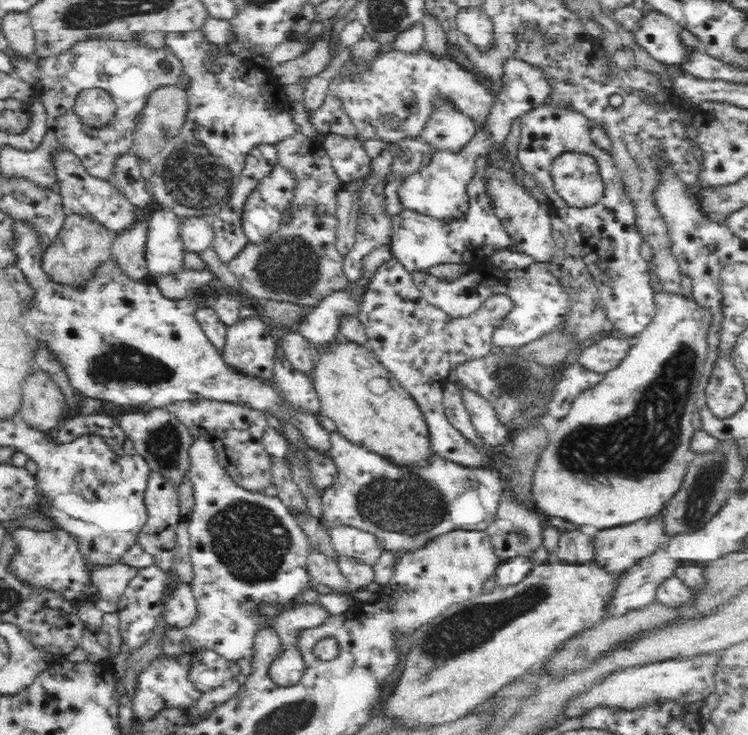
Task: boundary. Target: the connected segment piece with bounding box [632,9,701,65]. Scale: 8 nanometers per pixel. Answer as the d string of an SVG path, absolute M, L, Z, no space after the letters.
M646 9L640 26L632 34L635 42L642 46L652 58L664 64L678 65L689 63L694 52L701 51L700 48L690 47L682 41L682 37L680 37L682 29L682 25L678 21Z

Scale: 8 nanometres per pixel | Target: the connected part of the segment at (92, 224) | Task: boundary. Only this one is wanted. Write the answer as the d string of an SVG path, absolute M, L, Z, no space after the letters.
M68 212L61 232L45 249L41 269L57 283L79 287L92 276L93 270L112 255L113 239L116 234L100 222L91 220L83 213Z

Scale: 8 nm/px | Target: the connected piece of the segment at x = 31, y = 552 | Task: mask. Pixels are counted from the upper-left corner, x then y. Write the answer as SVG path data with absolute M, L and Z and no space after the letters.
M20 528L18 531L10 531L10 533L14 540L18 541L18 547L20 547L20 552L14 556L10 568L23 581L30 581L34 586L58 591L66 599L76 600L76 605L90 600L85 596L85 586L90 582L91 574L87 571L75 540L67 532L59 529L35 531Z

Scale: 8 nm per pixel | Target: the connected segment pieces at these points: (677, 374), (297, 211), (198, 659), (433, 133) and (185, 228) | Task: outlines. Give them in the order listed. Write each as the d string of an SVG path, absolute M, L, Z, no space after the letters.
M661 291L655 293L654 302L657 306L652 320L632 339L632 346L620 364L605 372L602 380L599 380L592 388L583 390L573 401L568 416L560 419L556 434L550 436L548 448L538 458L538 464L531 477L531 496L533 506L545 516L563 518L568 523L580 526L595 526L598 530L618 525L633 523L643 518L658 514L666 506L672 495L680 488L686 474L687 464L692 460L693 453L689 450L691 439L695 433L692 427L692 416L696 412L696 387L702 378L702 368L708 358L709 334L712 327L713 313L702 307L694 298L680 293Z
M296 126L296 132L275 144L278 162L298 179L290 222L282 224L268 243L248 242L243 252L228 265L255 303L270 299L315 307L326 295L344 290L350 283L343 272L344 258L336 254L334 246L339 228L338 193L345 187L344 182L334 171L321 138L310 140L299 130Z
M198 651L190 659L188 679L200 693L221 688L234 677L229 672L228 661L214 651Z
M449 103L434 110L419 138L436 150L456 152L468 144L476 132L476 119L458 112Z
M180 218L179 236L187 252L200 253L214 242L214 233L208 218Z

